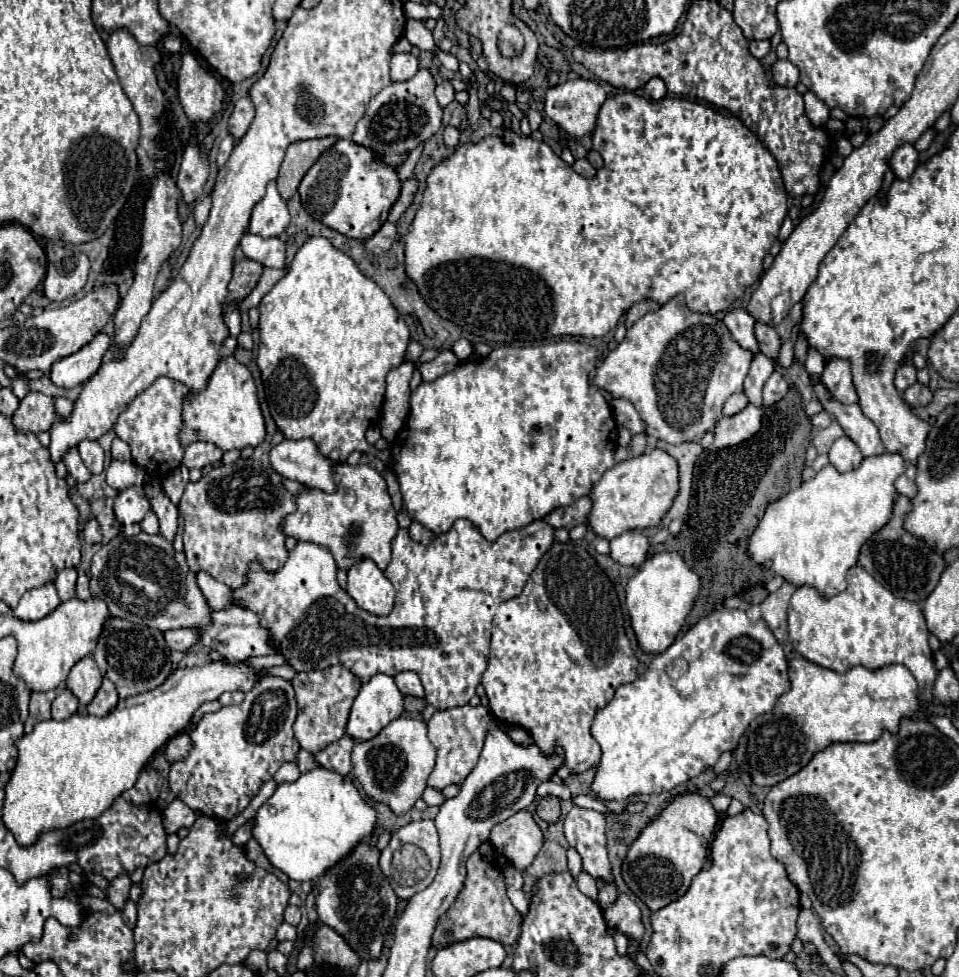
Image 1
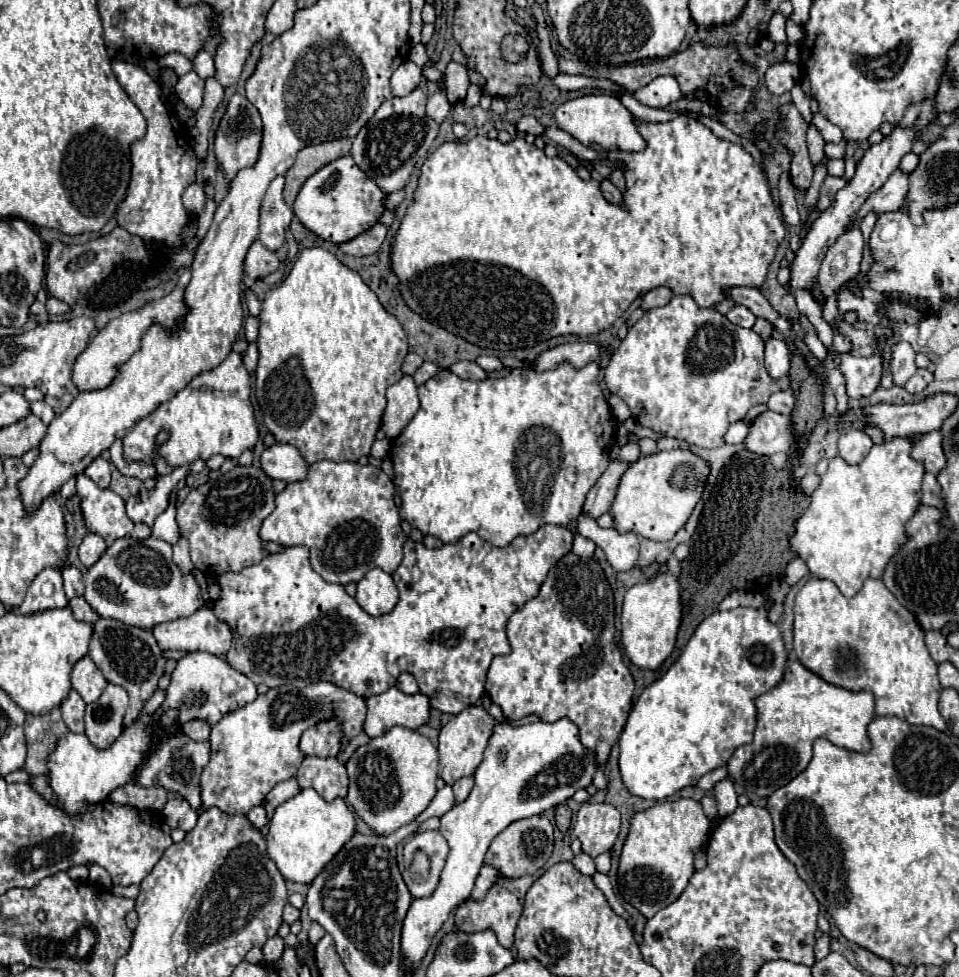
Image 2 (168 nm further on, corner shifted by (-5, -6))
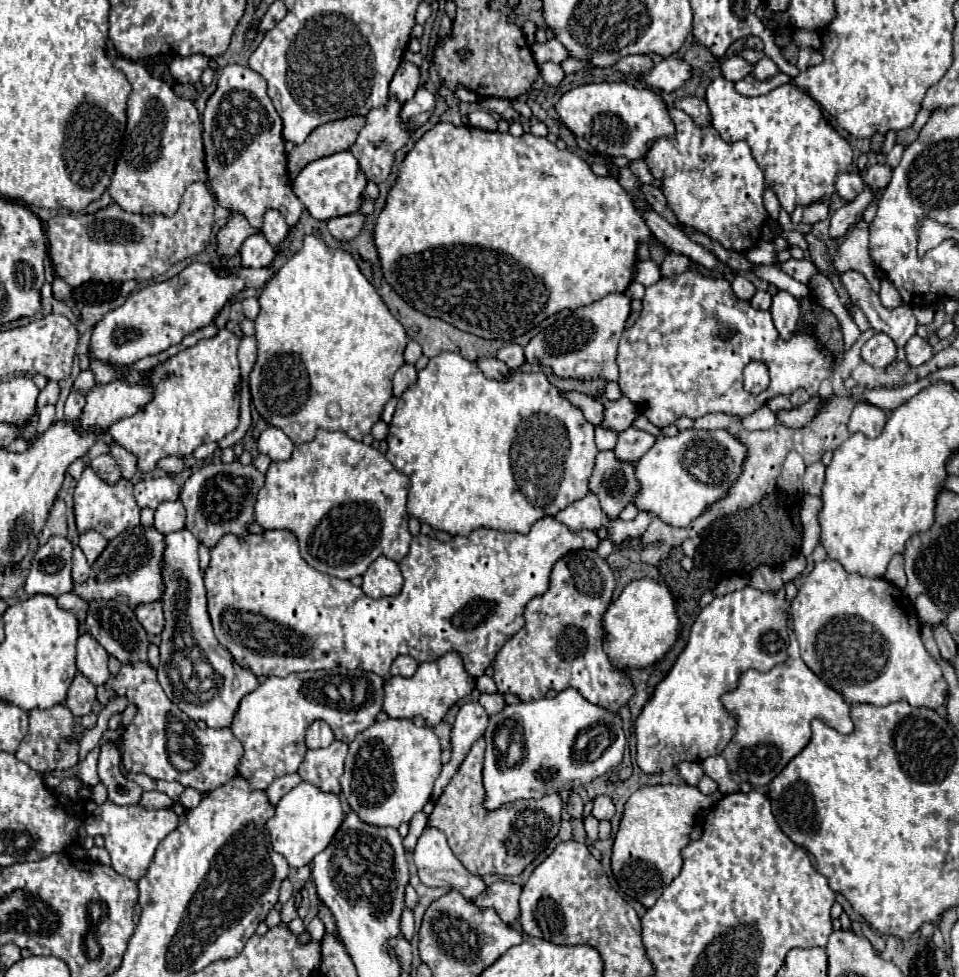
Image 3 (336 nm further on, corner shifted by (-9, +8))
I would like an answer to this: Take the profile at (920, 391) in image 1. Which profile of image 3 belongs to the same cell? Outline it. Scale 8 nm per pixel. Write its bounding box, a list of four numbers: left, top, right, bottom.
[906,335,934,367]

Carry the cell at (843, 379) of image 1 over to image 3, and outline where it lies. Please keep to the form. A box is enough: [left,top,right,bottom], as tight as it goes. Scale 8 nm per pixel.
[862,333,896,367]

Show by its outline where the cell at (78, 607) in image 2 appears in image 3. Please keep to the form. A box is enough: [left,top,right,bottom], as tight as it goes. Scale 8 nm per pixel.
[56,593,88,627]

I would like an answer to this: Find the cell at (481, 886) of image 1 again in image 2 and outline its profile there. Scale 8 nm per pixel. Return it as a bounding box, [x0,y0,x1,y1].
[456,885,522,949]

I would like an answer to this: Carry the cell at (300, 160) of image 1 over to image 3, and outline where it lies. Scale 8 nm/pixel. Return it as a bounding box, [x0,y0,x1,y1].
[288,115,364,179]

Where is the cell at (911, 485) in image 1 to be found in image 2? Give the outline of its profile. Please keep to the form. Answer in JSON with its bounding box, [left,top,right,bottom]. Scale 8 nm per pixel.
[922,473,942,507]

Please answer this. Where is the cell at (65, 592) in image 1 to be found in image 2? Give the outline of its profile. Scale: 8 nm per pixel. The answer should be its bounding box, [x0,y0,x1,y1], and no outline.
[62,567,84,599]

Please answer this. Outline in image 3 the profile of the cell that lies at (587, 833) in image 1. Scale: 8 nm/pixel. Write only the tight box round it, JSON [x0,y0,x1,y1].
[592,795,616,821]

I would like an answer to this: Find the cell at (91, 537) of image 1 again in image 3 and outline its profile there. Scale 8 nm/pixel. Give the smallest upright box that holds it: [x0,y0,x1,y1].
[80,531,108,565]

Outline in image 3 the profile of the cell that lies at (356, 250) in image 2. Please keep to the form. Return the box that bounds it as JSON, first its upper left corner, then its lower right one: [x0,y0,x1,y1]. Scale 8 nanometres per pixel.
[328,213,364,241]

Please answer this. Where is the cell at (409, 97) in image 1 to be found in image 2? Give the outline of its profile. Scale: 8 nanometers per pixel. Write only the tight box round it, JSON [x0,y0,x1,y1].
[352,87,440,193]

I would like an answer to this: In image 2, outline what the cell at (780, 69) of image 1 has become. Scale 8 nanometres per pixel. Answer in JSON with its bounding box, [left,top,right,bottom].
[766,63,802,95]

